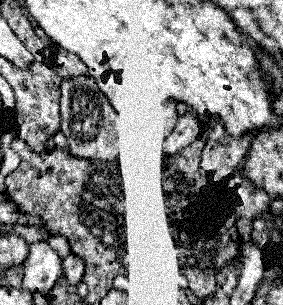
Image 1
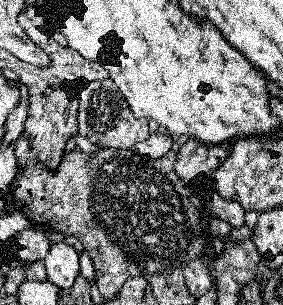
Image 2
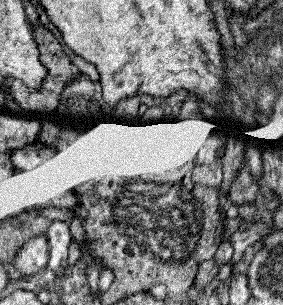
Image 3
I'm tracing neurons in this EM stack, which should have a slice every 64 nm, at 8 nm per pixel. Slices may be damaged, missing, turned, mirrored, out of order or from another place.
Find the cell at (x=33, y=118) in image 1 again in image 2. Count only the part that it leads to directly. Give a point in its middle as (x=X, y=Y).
(x=52, y=116)

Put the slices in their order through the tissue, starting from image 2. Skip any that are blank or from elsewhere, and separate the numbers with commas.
2, 1, 3

